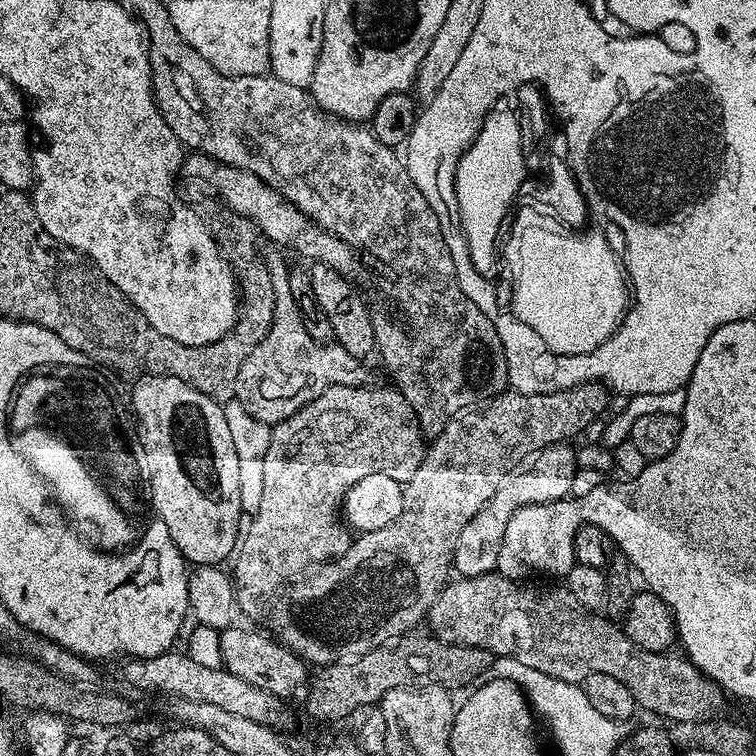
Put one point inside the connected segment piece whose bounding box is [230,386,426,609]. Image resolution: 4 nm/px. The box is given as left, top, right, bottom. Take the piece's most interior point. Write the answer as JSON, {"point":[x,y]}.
{"point":[315,456]}

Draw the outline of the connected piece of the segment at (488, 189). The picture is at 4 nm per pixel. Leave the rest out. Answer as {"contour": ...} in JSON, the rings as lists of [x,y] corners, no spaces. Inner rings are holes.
{"contour":[[[488,104],[472,140],[464,144],[464,152],[456,158],[456,168],[452,170],[452,196],[456,196],[457,227],[464,240],[465,251],[473,272],[480,274],[492,262],[492,238],[498,224],[510,220],[500,220],[502,212],[518,206],[518,198],[524,194],[526,170],[528,170],[528,124],[526,106],[522,106],[514,116],[500,114],[500,104]]]}

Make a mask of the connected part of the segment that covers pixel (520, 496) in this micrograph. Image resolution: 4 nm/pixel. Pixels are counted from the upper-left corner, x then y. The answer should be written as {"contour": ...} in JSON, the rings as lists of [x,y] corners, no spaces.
{"contour":[[[567,443],[551,444],[534,454],[530,454],[498,486],[494,498],[466,522],[462,534],[458,534],[456,549],[452,555],[455,571],[460,576],[484,576],[487,572],[496,572],[498,550],[502,542],[502,534],[506,534],[506,522],[522,506],[545,504],[567,497],[574,486],[574,478],[578,471],[578,456],[568,449]]]}

